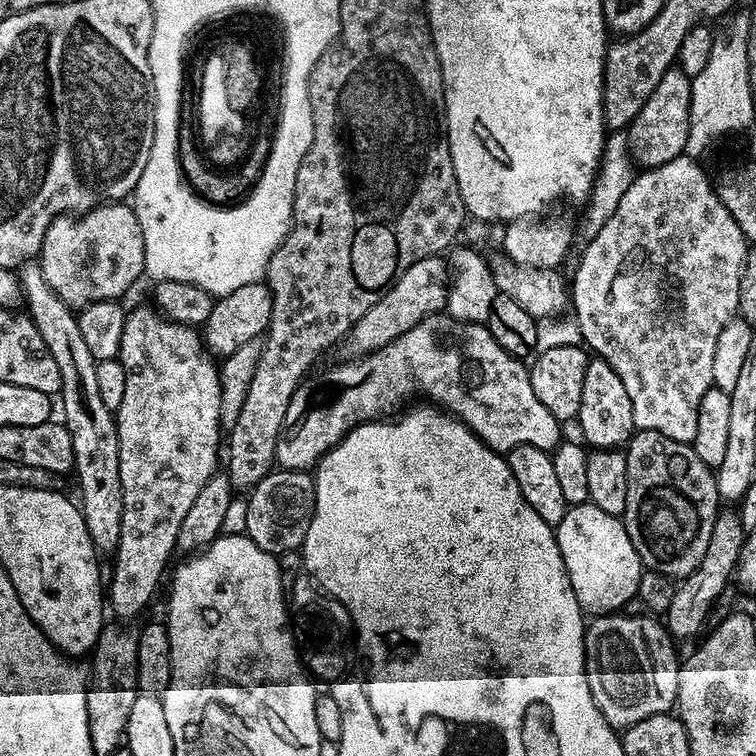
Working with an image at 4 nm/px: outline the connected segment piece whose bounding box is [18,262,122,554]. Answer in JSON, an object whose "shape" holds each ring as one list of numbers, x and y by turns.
{"shape":[[39,263,21,264,18,269,22,304,26,315,38,326,46,350,54,358,60,371,60,390,58,404,64,407,62,423,68,427,74,442,74,477,80,487,78,507,86,522,90,542,97,553,115,553,120,541,122,526,122,478,118,470,118,430,113,412,106,410,98,391,96,362,94,354,86,347,82,339,82,330,78,330,77,313,69,308,46,282]]}

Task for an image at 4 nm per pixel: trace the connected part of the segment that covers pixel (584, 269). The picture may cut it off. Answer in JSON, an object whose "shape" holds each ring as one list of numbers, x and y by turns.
{"shape":[[683,155,657,168,643,169,633,179,626,194,622,194,622,202,618,202,618,210,614,210,610,222,606,222,606,226,602,226,602,230,585,243,588,245,580,256,576,277,570,280,570,308,576,311,574,319,580,328,581,341,599,359,605,360,618,378,622,378,622,386,626,386,626,394,630,394,630,406,634,406,637,429,658,430,658,434,666,434,666,438,674,438,674,442,683,444,691,444,698,430,698,402,702,402,702,394,713,387,714,350,718,347,718,334,722,334,724,327,737,315,740,275,750,247,738,222,717,196,713,181,708,181,707,174,696,164,699,163,693,157]]}

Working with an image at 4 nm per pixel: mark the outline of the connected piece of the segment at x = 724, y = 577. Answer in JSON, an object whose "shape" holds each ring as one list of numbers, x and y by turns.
{"shape":[[724,510,717,515,714,530,710,530,710,543,706,546,706,554,702,554,702,562,698,562,696,569,676,584,670,610,666,613,669,636,680,641,701,635,700,627,703,629,707,625,708,615,714,606,714,598,718,598,718,594,722,594,722,590,726,590,733,583,736,563,739,562,742,554,745,535,739,511]]}

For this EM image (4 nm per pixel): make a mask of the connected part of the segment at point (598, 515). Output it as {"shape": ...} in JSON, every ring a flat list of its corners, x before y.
{"shape":[[592,503,574,504,562,518,560,524,555,525,558,550,562,550,562,562,566,562,566,570,570,578,570,586,578,598,580,607,585,613,593,617,607,616,619,613,636,596,642,565,638,554,634,550,634,542,630,542,630,534,626,534,624,521,621,517,606,514,606,510,598,510]]}

